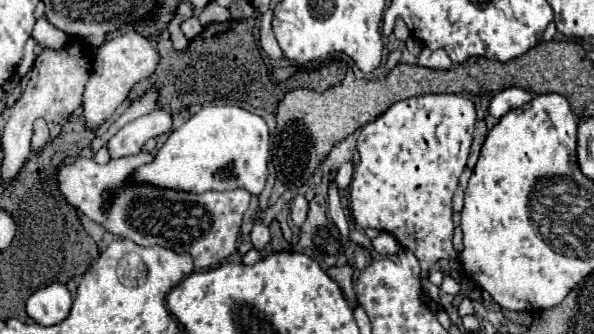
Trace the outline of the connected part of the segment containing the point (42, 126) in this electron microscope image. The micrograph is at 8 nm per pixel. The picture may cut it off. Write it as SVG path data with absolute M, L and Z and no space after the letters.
M36 120L34 122L34 134L32 134L32 150L40 150L46 142L50 140L50 134L48 134L48 124L46 120Z

